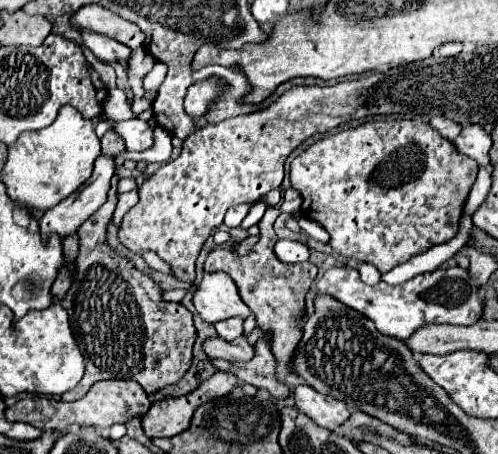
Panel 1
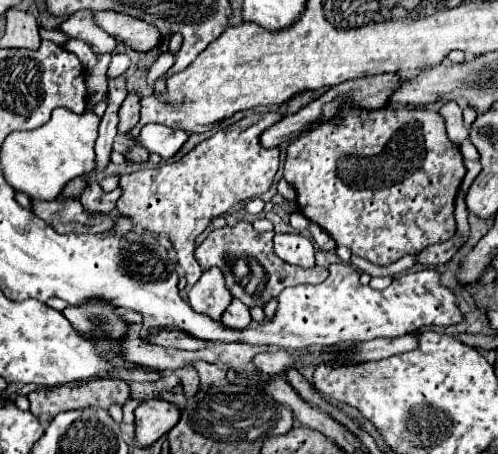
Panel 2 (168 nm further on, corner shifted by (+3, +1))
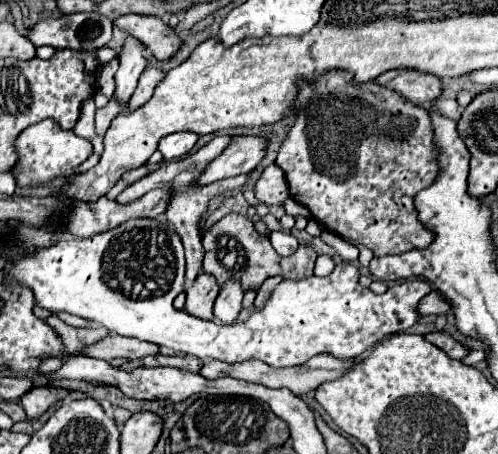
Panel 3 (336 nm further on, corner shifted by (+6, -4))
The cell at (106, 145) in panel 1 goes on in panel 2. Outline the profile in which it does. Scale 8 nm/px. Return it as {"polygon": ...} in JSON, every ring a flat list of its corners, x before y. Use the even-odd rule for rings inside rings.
{"polygon":[[130,93,120,109,120,123,118,123,118,133,126,137,130,129,138,123,140,119,140,97,136,93]]}

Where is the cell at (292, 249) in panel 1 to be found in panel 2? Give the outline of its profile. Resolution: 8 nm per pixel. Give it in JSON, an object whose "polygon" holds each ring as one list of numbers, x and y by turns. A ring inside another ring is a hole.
{"polygon":[[276,233,274,235,274,251,276,255,292,265,310,268,316,265,314,245,310,239,300,233]]}

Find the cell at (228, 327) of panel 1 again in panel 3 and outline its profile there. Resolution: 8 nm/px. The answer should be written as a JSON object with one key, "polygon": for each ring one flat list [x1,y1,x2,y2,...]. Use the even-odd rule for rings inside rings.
{"polygon":[[233,280,229,284,223,284,215,302,215,318,221,324,235,324,241,312,241,300,243,300,241,286,233,284]]}

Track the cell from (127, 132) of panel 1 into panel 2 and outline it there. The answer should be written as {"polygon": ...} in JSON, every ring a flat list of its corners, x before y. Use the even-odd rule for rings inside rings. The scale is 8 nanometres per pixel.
{"polygon":[[146,125,140,133,140,141,142,145,152,151,158,153,162,159,170,159,174,157,180,147,186,143,188,133,186,131,178,131,178,129,170,129,166,125]]}

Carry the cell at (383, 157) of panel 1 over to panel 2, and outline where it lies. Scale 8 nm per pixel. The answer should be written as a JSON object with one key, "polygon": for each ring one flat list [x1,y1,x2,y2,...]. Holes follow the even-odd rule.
{"polygon":[[342,103,338,109,338,115,330,121,322,121,322,123,314,123,314,127,308,129,308,133,300,133,286,151,286,161,284,161,284,179,288,183,292,183,292,187,296,189,298,197,296,203,300,205,302,215,306,215,310,221,318,223,334,241,336,245,344,245,348,247,354,255,360,255,368,261,372,261,374,265,390,265,398,259,402,259,404,255,414,255,420,249,434,245,434,243,444,243,446,239,450,239,456,233,456,221,454,221,454,197,458,193,458,187,464,179,466,167,462,163,462,153,456,145,450,143,450,139,446,137,446,127,444,127,444,119,440,113,430,111,430,109,358,109,354,103]]}

